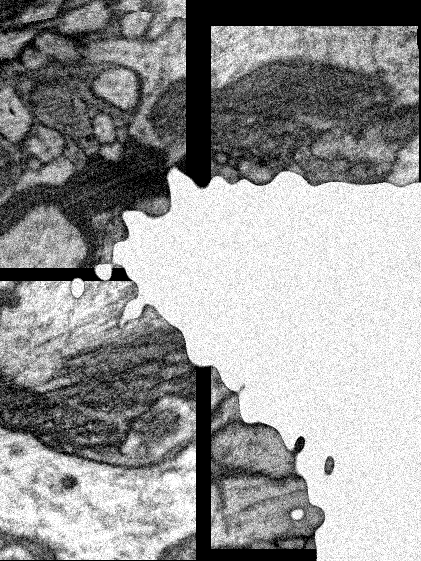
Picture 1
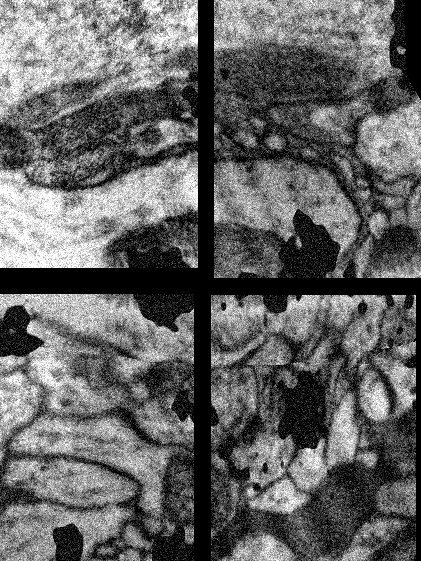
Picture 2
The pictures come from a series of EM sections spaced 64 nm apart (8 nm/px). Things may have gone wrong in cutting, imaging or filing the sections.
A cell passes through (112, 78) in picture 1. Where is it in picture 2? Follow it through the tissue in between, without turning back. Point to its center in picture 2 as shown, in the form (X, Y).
(374, 398)

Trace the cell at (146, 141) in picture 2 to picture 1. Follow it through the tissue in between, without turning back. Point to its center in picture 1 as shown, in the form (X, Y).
(169, 423)

